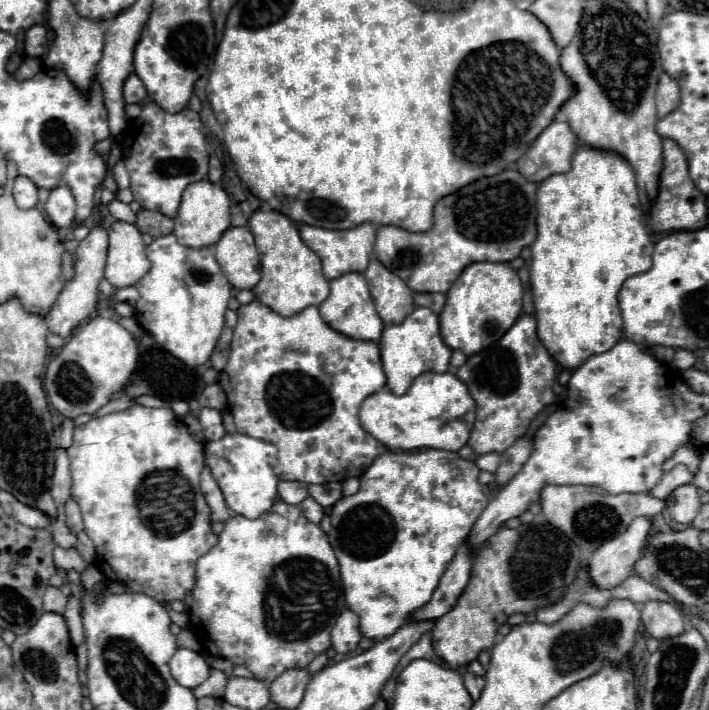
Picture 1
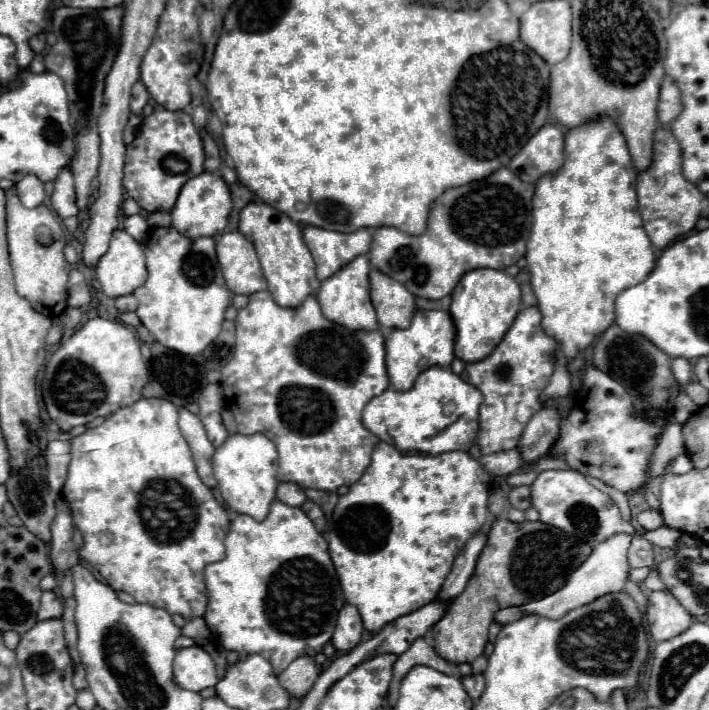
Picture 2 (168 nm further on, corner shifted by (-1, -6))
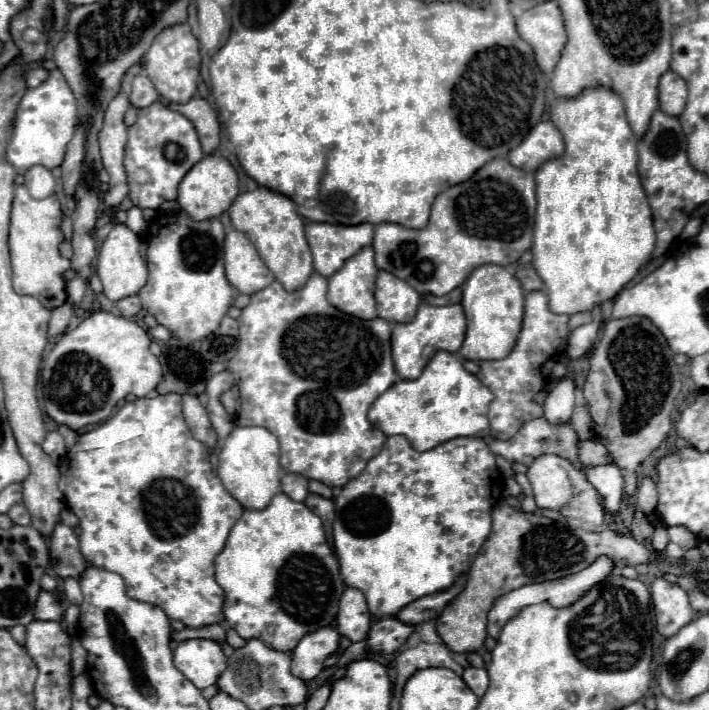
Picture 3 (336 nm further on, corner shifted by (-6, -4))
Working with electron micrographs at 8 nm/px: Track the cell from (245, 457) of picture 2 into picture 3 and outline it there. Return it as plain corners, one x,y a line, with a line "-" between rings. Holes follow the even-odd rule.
237,426
225,438
223,450
219,454
217,474
225,490
239,500
245,508
263,510
273,494
279,492
281,466
279,466
279,442
277,436
261,426

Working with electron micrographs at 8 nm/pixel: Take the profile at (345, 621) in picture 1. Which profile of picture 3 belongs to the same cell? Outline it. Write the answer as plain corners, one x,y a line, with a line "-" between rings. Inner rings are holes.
345,588
339,600
337,630
351,642
361,642
367,638
371,626
371,614
365,596
357,588

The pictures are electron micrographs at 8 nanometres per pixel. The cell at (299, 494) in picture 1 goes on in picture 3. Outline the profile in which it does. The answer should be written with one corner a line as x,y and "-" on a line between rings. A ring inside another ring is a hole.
285,474
285,476
281,478
281,490
283,490
289,498
293,498
293,500
297,500
297,502
303,502
303,500
307,498
307,494
309,494
307,484
309,484
309,480
307,480
307,478
301,478
299,474

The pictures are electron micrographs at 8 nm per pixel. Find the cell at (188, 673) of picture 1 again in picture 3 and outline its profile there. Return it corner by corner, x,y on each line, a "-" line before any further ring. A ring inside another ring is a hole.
195,638
181,642
173,652
175,668
199,690
217,682
227,666
227,658
215,640

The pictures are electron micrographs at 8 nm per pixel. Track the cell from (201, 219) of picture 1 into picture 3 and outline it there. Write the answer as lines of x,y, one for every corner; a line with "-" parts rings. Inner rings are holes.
209,154
203,156
201,162
197,162
181,180
179,184
179,206
183,212
187,212
191,218
197,220
205,220
205,218
215,218
219,214
223,214
233,198
237,198
239,194
239,180
237,180
237,172
231,166
231,162
227,158
223,158
221,154

